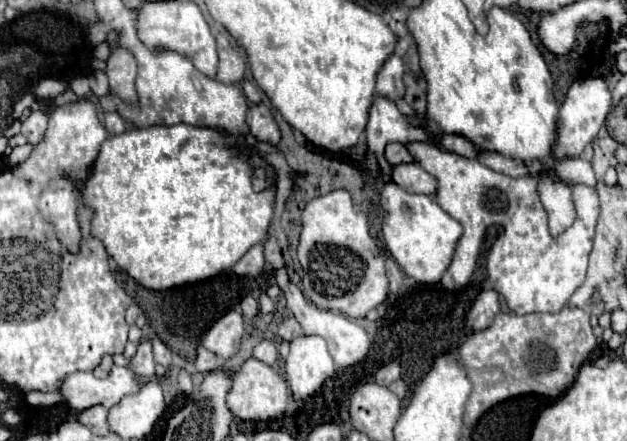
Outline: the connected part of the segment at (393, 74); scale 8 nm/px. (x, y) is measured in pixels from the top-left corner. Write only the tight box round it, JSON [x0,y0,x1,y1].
[377,53,403,99]

